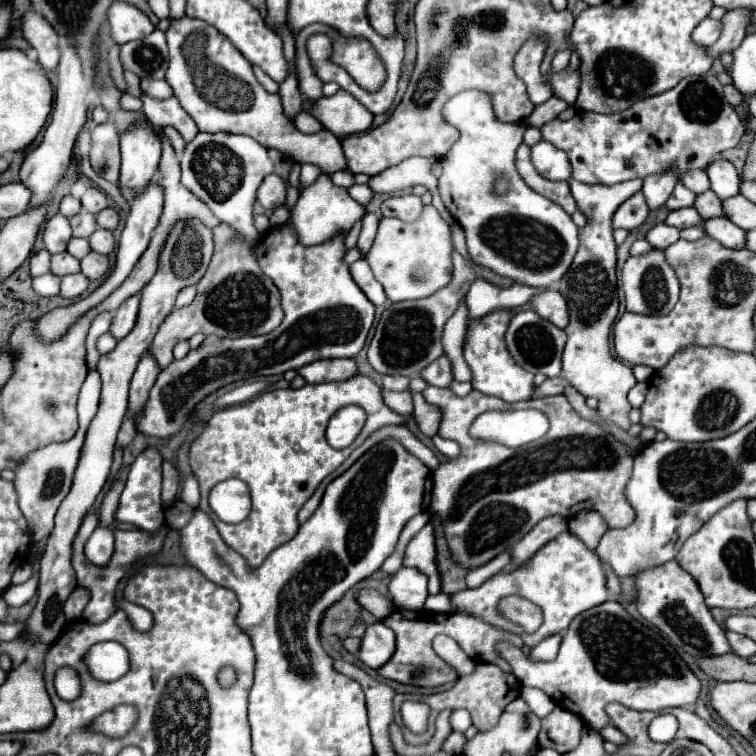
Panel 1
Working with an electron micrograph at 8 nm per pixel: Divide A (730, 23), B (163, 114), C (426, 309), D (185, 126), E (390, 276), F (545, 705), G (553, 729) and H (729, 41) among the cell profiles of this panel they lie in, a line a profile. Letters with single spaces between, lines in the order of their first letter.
A H
B D
C
E
F
G

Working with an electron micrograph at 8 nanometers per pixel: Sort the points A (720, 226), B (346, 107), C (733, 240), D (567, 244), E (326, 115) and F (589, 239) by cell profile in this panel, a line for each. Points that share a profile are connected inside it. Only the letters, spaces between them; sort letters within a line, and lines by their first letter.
A C
B E
D
F

